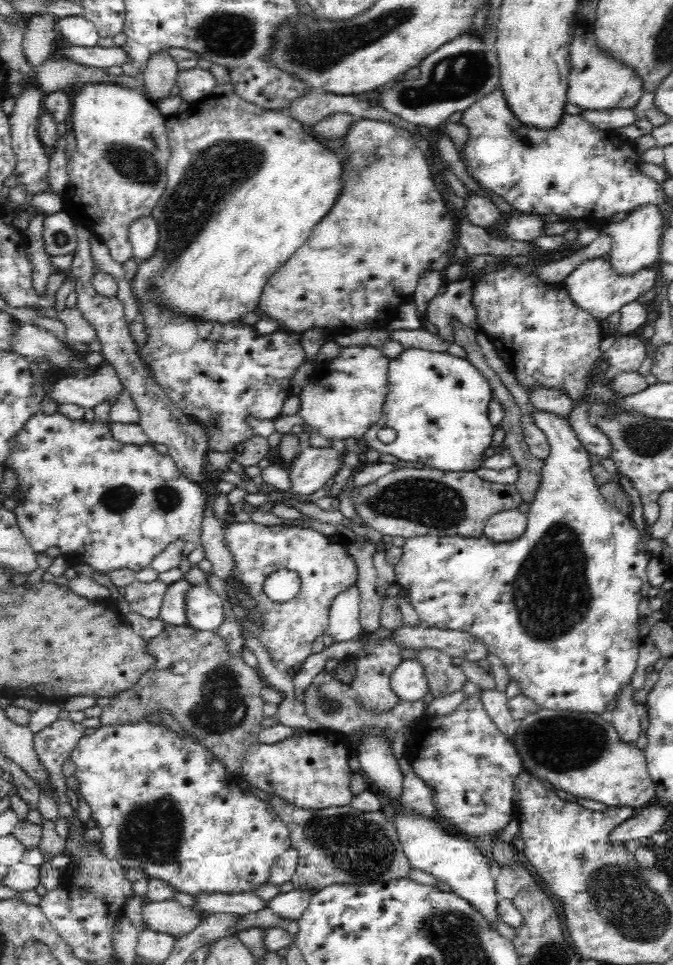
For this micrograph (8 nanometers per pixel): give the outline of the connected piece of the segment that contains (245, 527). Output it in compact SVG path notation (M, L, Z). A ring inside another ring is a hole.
M234 521L226 528L224 543L236 559L236 581L242 583L241 586L248 591L262 613L261 625L256 627L252 621L244 619L245 613L239 606L235 592L229 590L230 602L225 602L226 618L217 633L227 642L232 654L240 654L240 648L245 646L240 633L240 626L243 626L260 641L276 664L287 671L294 671L312 653L314 640L326 632L334 598L357 585L358 566L348 552L350 540L342 539L337 533L326 536L302 526L292 522L268 526L252 521ZM285 568L299 570L301 590L289 602L276 603L266 595L264 584L270 574Z

